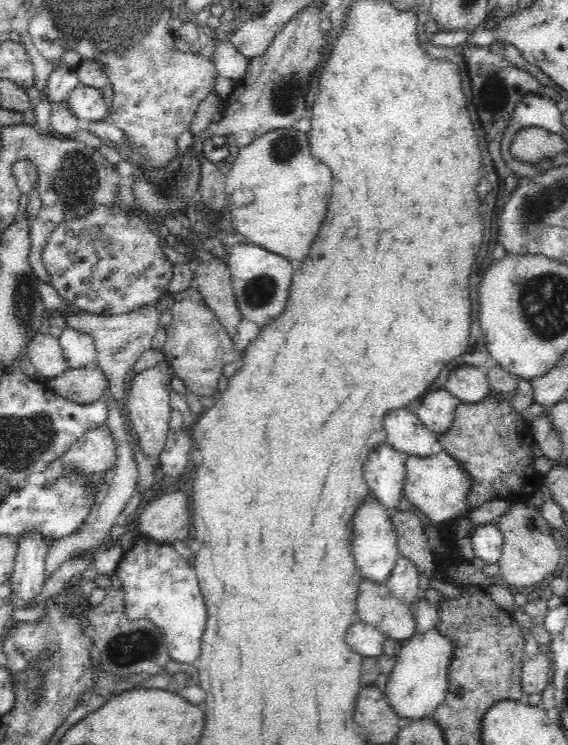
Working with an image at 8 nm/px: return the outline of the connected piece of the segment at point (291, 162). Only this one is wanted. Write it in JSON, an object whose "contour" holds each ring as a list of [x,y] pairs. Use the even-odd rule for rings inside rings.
{"contour":[[[290,127],[279,128],[259,136],[238,151],[225,180],[227,212],[231,213],[234,230],[246,236],[250,242],[254,242],[260,248],[266,248],[266,250],[270,250],[270,252],[274,252],[289,261],[300,260],[300,262],[306,258],[310,244],[318,236],[320,224],[326,216],[328,198],[332,192],[332,174],[330,174],[326,164],[320,164],[310,156],[306,134]],[[244,188],[254,194],[254,200],[250,204],[236,206],[231,194],[238,192],[238,190],[242,192]]]}

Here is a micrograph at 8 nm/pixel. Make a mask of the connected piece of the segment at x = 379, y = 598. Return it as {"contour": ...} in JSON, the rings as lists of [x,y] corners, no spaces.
{"contour":[[[361,578],[357,592],[357,620],[380,629],[396,641],[407,641],[416,634],[413,606],[393,598],[389,588]]]}

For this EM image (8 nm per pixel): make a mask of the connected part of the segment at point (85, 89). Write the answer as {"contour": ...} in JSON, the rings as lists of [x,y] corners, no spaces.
{"contour":[[[80,84],[65,98],[70,112],[80,120],[98,122],[107,120],[109,103],[104,102],[101,89]]]}

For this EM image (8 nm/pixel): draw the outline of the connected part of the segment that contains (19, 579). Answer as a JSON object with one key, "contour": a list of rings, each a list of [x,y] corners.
{"contour":[[[34,532],[27,533],[17,542],[18,550],[14,562],[13,572],[9,578],[12,593],[24,602],[32,602],[44,586],[44,572],[46,572],[45,558],[48,546],[42,535]]]}

